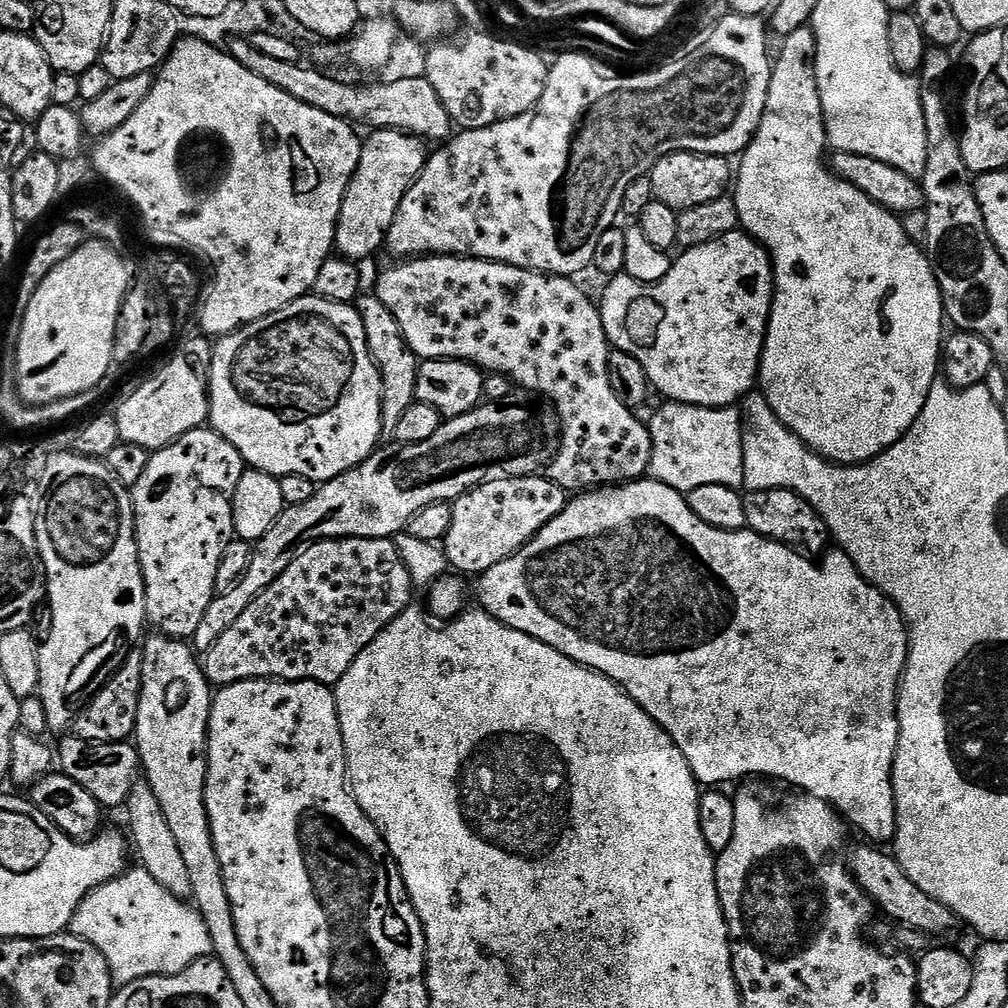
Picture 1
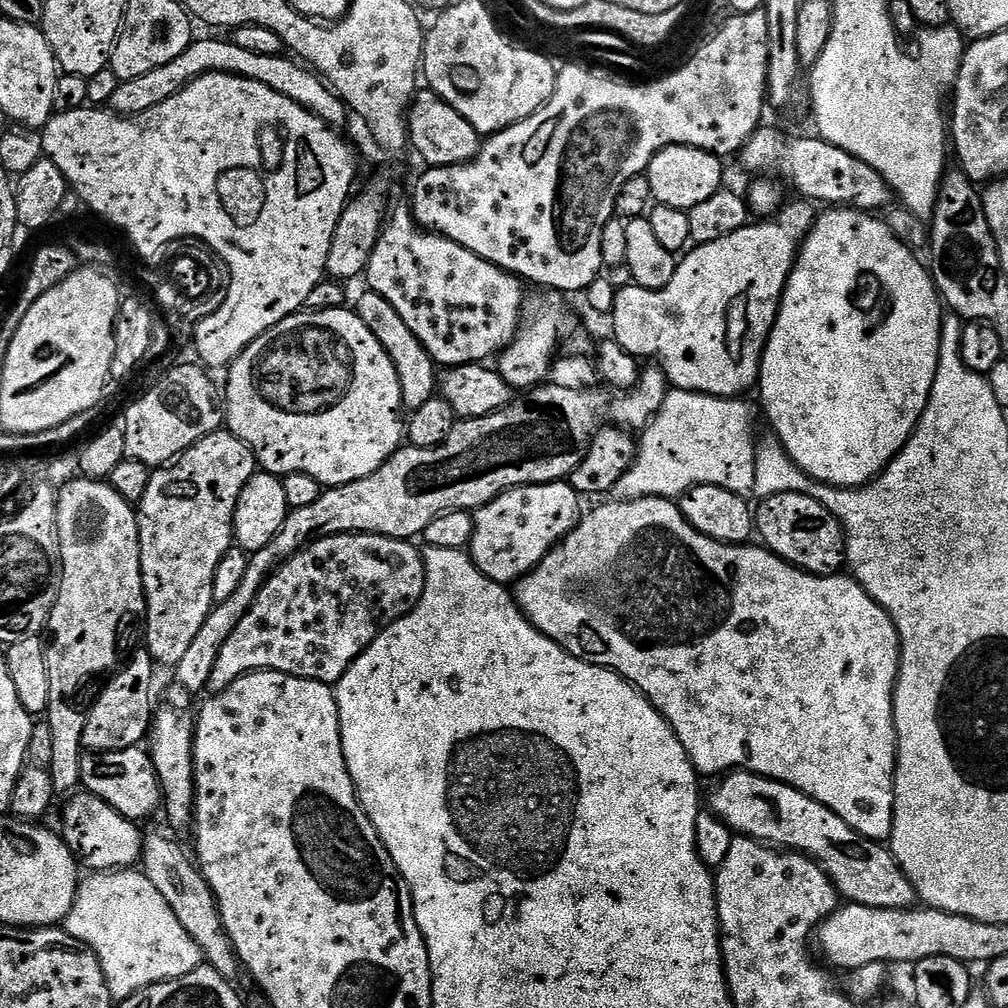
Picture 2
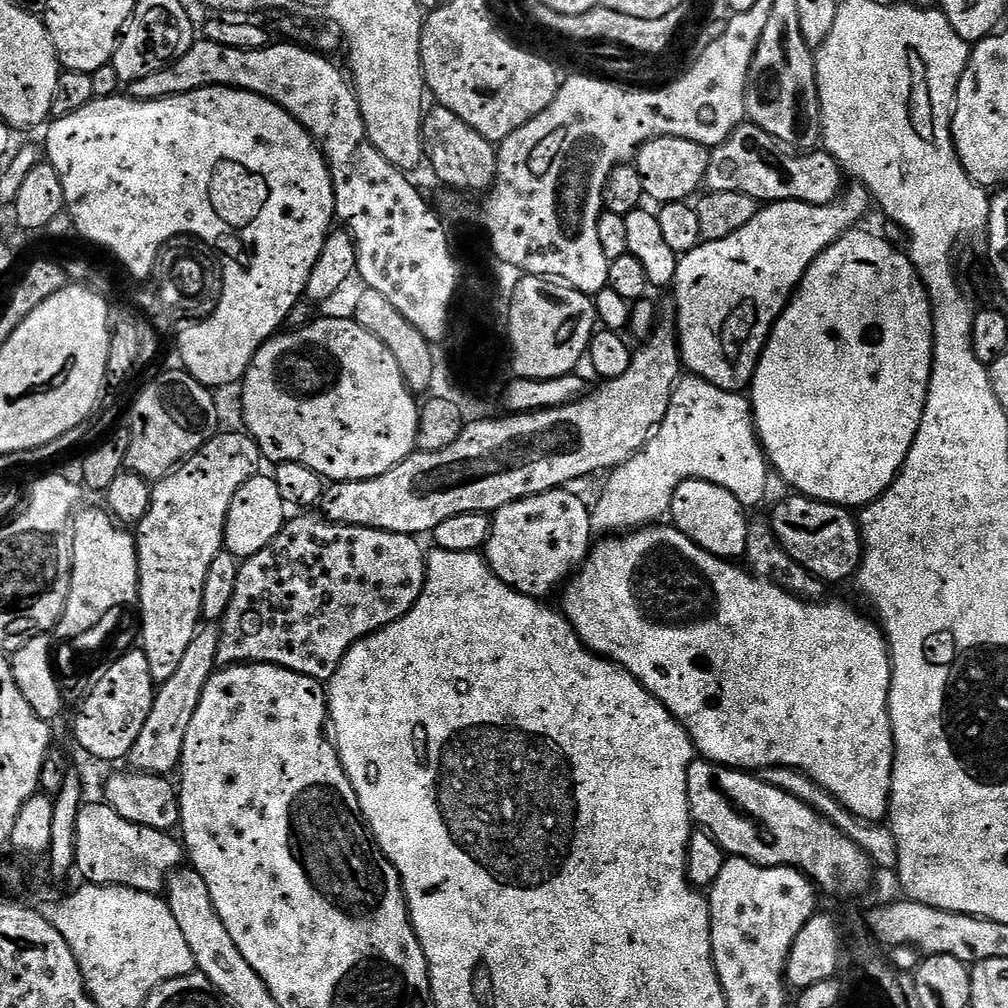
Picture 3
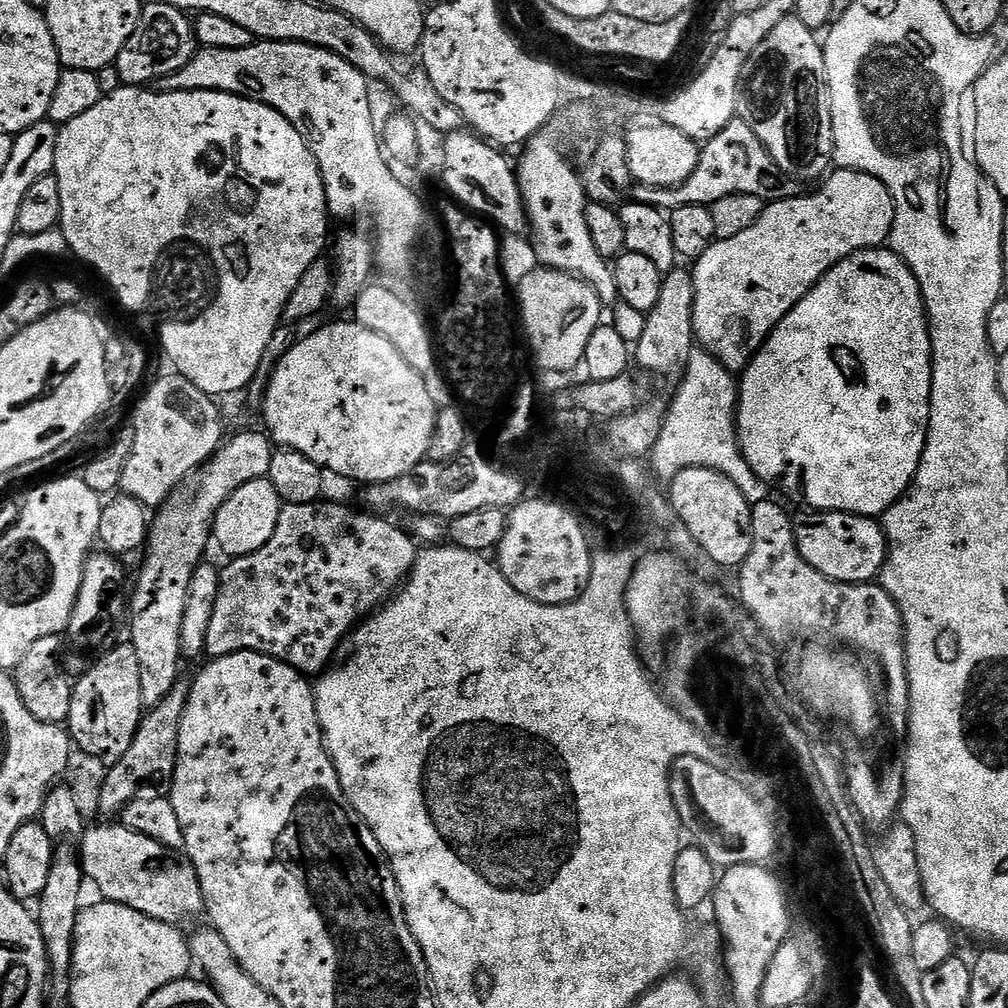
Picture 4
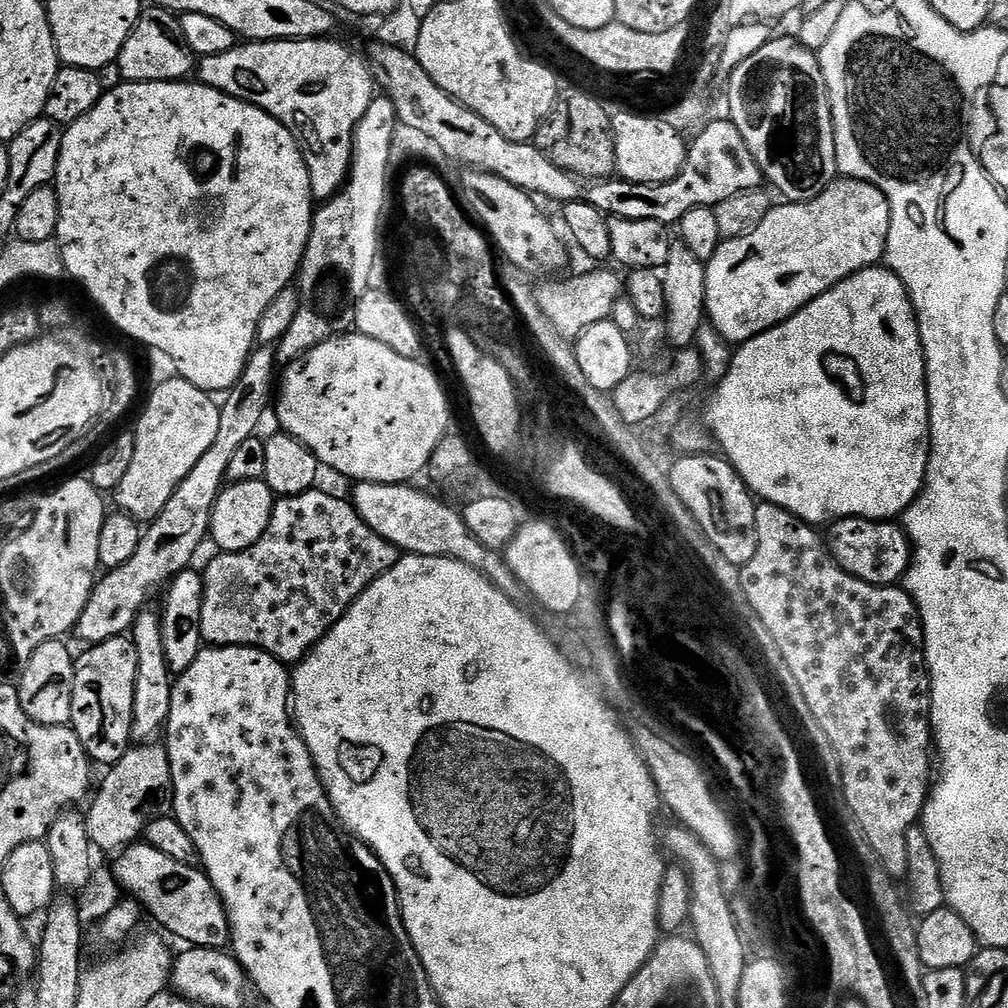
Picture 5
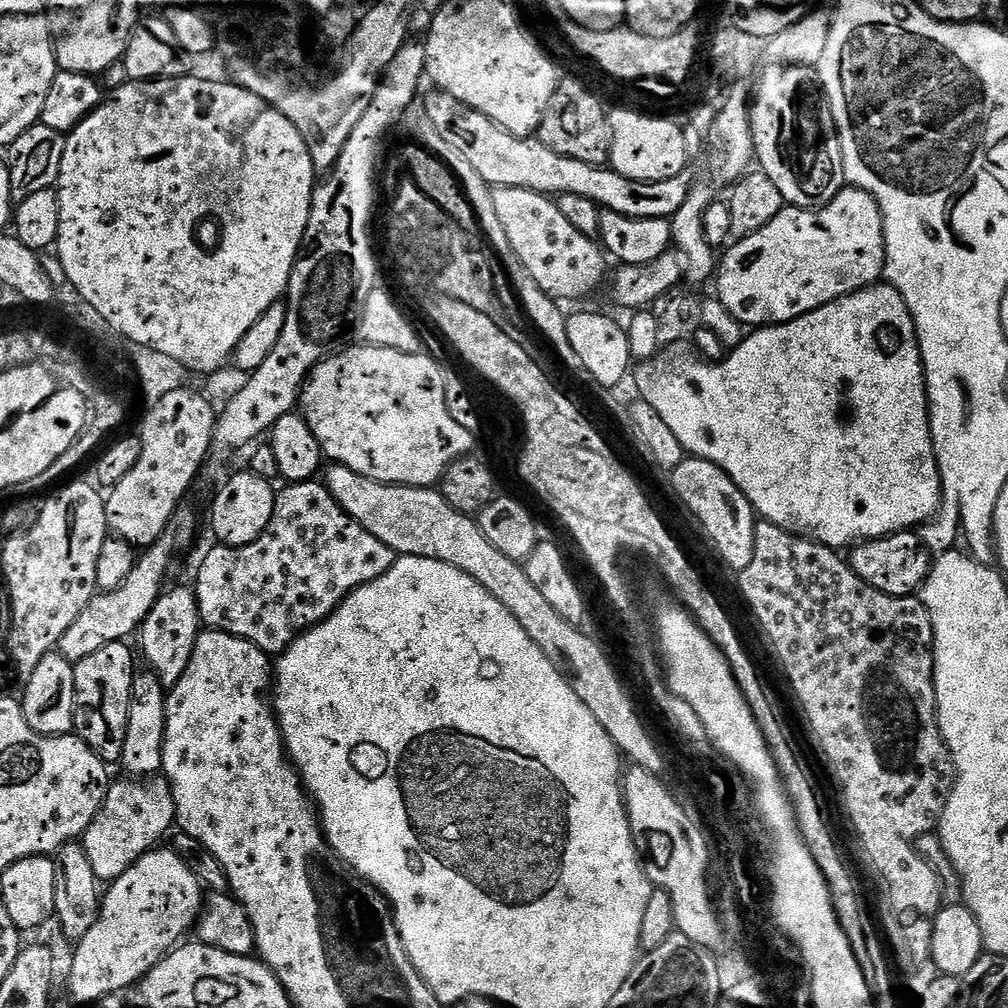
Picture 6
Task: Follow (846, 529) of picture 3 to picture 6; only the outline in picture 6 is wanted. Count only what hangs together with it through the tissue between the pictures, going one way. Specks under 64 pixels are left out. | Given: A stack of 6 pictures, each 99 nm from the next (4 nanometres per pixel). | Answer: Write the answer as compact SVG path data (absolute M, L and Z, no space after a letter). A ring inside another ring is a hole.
M915 531L896 532L892 536L883 536L877 540L861 540L851 549L852 556L847 557L848 565L874 590L891 596L910 596L923 588L928 571L932 568L932 556L923 539Z

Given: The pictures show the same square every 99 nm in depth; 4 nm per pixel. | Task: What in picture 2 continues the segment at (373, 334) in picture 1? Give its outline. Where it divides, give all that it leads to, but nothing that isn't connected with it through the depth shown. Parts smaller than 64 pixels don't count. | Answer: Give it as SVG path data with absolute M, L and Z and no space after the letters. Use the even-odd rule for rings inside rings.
M364 290L364 293L357 298L356 304L354 303L354 311L358 318L362 318L362 322L366 322L370 334L378 338L382 350L390 354L390 362L394 362L394 370L398 370L405 409L411 413L418 410L418 406L430 402L430 398L438 392L438 365L430 358L426 346L422 346L422 342L414 338L414 330L410 330L410 326L402 322L398 310L394 310L394 306L390 306L390 302L382 298L382 294Z

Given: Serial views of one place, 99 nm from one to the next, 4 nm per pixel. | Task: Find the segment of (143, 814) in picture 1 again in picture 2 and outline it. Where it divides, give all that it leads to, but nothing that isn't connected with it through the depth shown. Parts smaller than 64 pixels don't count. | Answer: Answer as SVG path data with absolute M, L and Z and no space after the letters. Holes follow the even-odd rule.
M145 835L143 837L142 871L144 876L150 878L158 894L166 898L170 910L174 910L178 922L182 922L182 926L186 929L186 934L190 934L190 938L198 942L203 963L207 967L218 970L222 978L235 981L236 975L242 972L240 958L236 955L234 946L224 929L220 907L216 905L216 896L212 892L212 887L206 882L204 873L194 863L193 857L189 853L188 856L168 836Z

